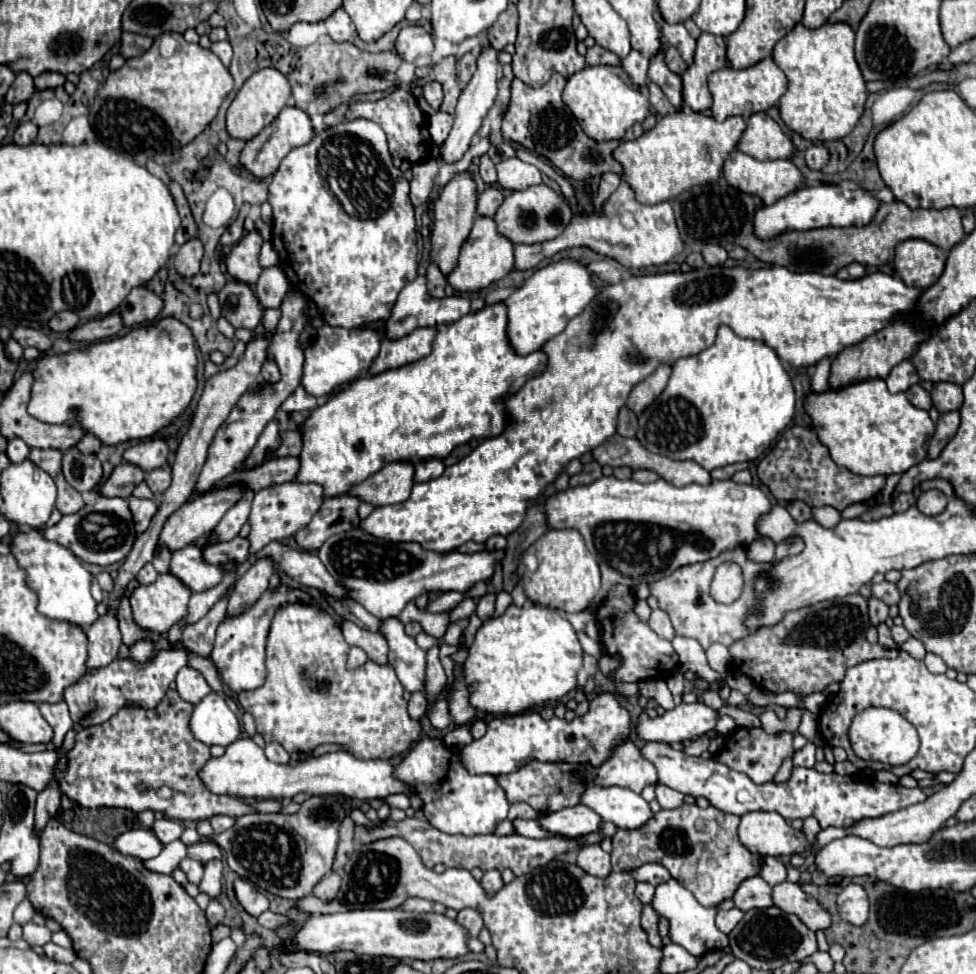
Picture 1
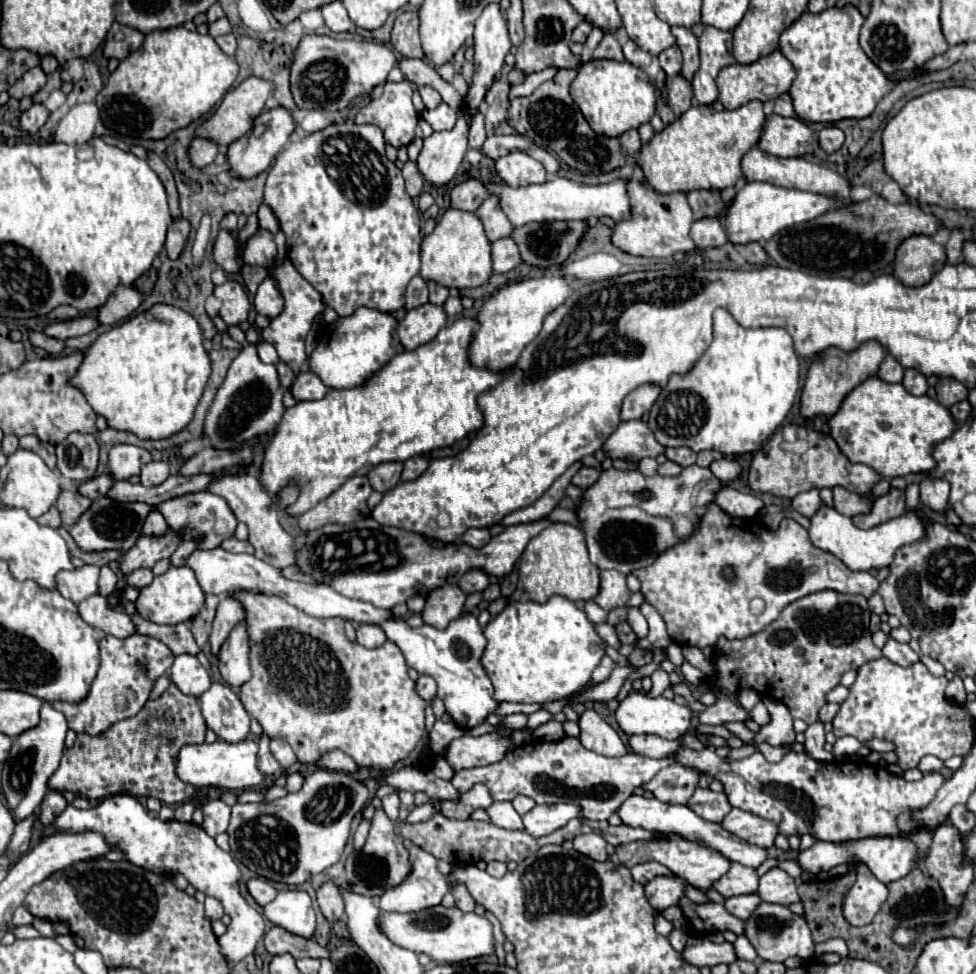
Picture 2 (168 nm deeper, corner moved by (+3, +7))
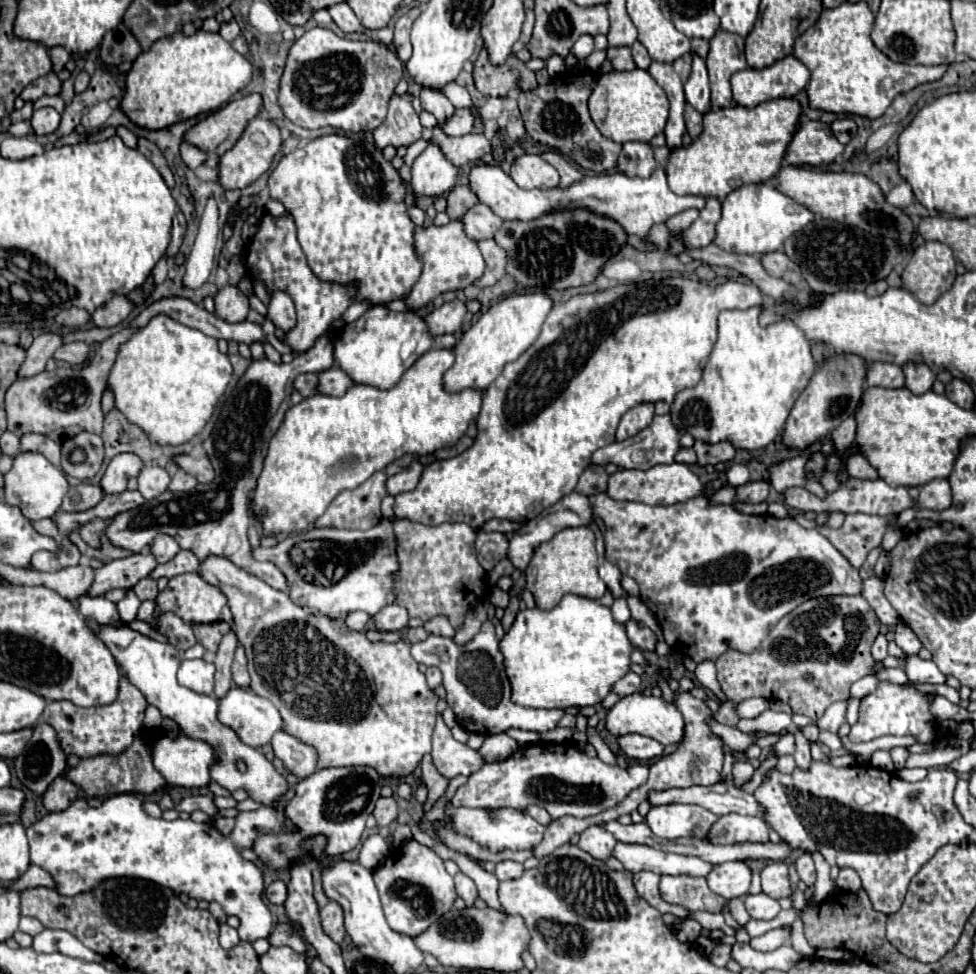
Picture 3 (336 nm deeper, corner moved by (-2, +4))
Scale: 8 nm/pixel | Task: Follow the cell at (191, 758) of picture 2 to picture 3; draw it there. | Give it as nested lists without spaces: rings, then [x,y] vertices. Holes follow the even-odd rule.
[[[184,734],[176,736],[176,738],[162,736],[152,744],[152,762],[170,786],[182,786],[182,788],[206,786],[210,782],[208,768],[214,760],[216,760],[216,756],[212,754],[212,746],[208,746],[206,742],[200,742],[200,740],[192,740]]]

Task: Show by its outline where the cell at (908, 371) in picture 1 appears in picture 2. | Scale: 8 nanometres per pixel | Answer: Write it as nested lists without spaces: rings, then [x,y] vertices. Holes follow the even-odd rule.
[[[885,355],[885,359],[883,359],[883,363],[881,363],[881,369],[879,369],[879,377],[883,379],[883,381],[887,381],[887,383],[901,383],[901,379],[903,379],[903,367],[901,367],[901,363],[893,357],[893,355]]]

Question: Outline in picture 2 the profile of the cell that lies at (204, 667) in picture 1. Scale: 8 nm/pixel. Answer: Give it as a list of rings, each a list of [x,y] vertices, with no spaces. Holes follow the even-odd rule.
[[[133,613],[131,621],[135,623],[137,633],[163,641],[171,649],[173,655],[183,655],[183,653],[197,655],[197,653],[201,653],[201,647],[195,643],[195,637],[185,623],[157,625],[157,623],[151,623],[151,621],[143,619],[139,613]]]

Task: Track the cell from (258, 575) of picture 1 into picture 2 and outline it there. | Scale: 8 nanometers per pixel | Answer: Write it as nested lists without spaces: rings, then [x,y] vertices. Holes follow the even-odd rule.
[[[229,593],[225,599],[221,599],[221,603],[217,605],[217,615],[213,619],[213,629],[209,635],[209,643],[213,653],[219,653],[221,643],[227,639],[229,631],[245,619],[245,607],[241,605],[241,601],[237,601],[233,597],[233,593]]]

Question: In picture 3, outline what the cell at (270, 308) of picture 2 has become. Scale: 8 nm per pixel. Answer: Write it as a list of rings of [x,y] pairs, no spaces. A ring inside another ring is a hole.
[[[274,292],[268,306],[268,320],[274,322],[274,326],[282,328],[284,332],[292,330],[296,326],[296,310],[294,302],[284,292]]]

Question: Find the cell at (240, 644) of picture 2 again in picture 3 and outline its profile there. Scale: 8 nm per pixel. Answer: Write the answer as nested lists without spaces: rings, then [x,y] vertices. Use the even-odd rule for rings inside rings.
[[[238,646],[236,654],[234,654],[234,664],[232,664],[232,678],[234,684],[240,688],[248,688],[250,686],[250,676],[246,670],[246,656],[244,656],[244,648]]]

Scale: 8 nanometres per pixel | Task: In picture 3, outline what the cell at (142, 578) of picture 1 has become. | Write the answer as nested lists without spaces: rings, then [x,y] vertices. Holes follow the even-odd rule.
[[[142,578],[132,590],[136,592],[136,596],[140,600],[156,600],[156,596],[158,596],[156,580],[152,580],[152,578]]]

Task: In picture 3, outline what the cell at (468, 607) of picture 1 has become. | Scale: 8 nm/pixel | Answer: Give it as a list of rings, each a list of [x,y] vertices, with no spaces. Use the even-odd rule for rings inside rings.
[[[436,616],[436,618],[428,620],[428,622],[424,624],[424,630],[426,630],[428,634],[434,634],[434,636],[448,636],[448,638],[452,638],[454,632],[456,632],[456,630],[450,626],[448,618],[444,618],[444,616]]]

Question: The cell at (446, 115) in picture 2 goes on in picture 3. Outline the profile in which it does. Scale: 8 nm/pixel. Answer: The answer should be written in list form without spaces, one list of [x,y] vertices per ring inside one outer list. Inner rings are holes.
[[[462,108],[462,110],[456,110],[448,122],[438,124],[438,126],[450,136],[464,136],[474,130],[476,120],[474,120],[474,114],[470,108]]]

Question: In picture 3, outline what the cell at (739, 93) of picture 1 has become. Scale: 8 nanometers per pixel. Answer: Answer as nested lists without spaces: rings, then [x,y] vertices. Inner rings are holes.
[[[788,56],[782,58],[780,62],[762,68],[762,70],[754,70],[754,68],[746,68],[742,72],[736,72],[732,76],[732,94],[734,94],[734,102],[740,106],[758,106],[760,102],[772,100],[772,98],[792,98],[796,96],[800,90],[806,88],[810,80],[810,70],[796,58],[796,56]]]

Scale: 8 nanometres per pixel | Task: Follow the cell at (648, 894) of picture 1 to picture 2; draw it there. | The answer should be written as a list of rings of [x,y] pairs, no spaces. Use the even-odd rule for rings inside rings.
[[[655,877],[645,885],[645,895],[653,909],[663,911],[663,909],[679,903],[679,899],[683,897],[685,885],[687,885],[687,881],[683,881],[679,877]]]

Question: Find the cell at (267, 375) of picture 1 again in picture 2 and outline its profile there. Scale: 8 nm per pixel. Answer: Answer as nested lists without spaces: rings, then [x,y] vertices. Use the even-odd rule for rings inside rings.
[[[279,361],[275,367],[277,367],[277,375],[279,375],[279,383],[281,383],[281,387],[283,387],[283,389],[289,389],[291,383],[293,383],[293,379],[295,379],[293,371],[291,371],[283,361]]]

